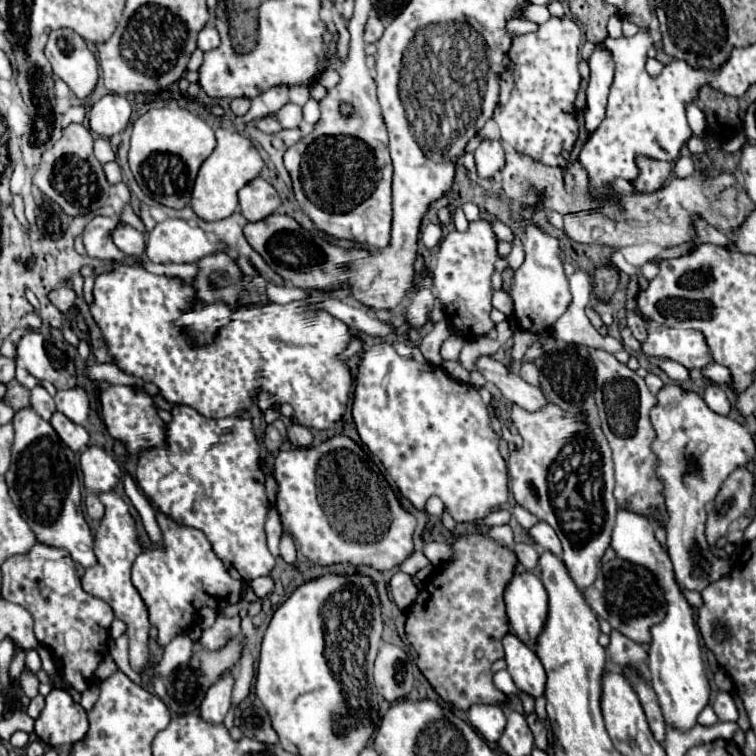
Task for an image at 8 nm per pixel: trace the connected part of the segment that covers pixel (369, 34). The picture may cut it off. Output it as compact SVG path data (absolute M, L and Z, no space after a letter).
M369 17L367 25L365 25L365 41L367 43L375 43L379 37L383 35L383 23L379 21L379 17Z

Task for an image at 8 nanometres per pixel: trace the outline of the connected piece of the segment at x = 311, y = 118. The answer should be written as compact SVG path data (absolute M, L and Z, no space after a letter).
M309 99L305 105L303 105L303 119L309 123L309 125L315 125L319 121L319 103L315 99Z

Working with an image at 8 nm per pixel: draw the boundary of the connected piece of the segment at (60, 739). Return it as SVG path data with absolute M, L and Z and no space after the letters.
M51 689L45 709L35 719L35 735L51 747L75 745L85 737L89 723L85 709L65 689Z

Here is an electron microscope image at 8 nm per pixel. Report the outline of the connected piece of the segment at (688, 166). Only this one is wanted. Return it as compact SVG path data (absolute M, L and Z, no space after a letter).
M679 157L677 163L675 163L675 171L673 175L675 177L689 177L689 173L693 173L693 161L689 157Z

